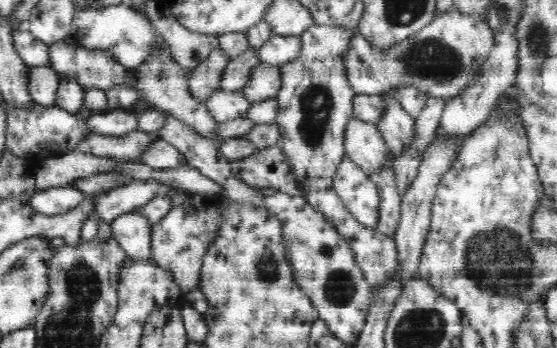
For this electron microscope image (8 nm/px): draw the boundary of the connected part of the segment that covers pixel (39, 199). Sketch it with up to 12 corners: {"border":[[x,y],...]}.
{"border":[[76,188],[38,189],[27,202],[43,217],[65,215],[83,198]]}

